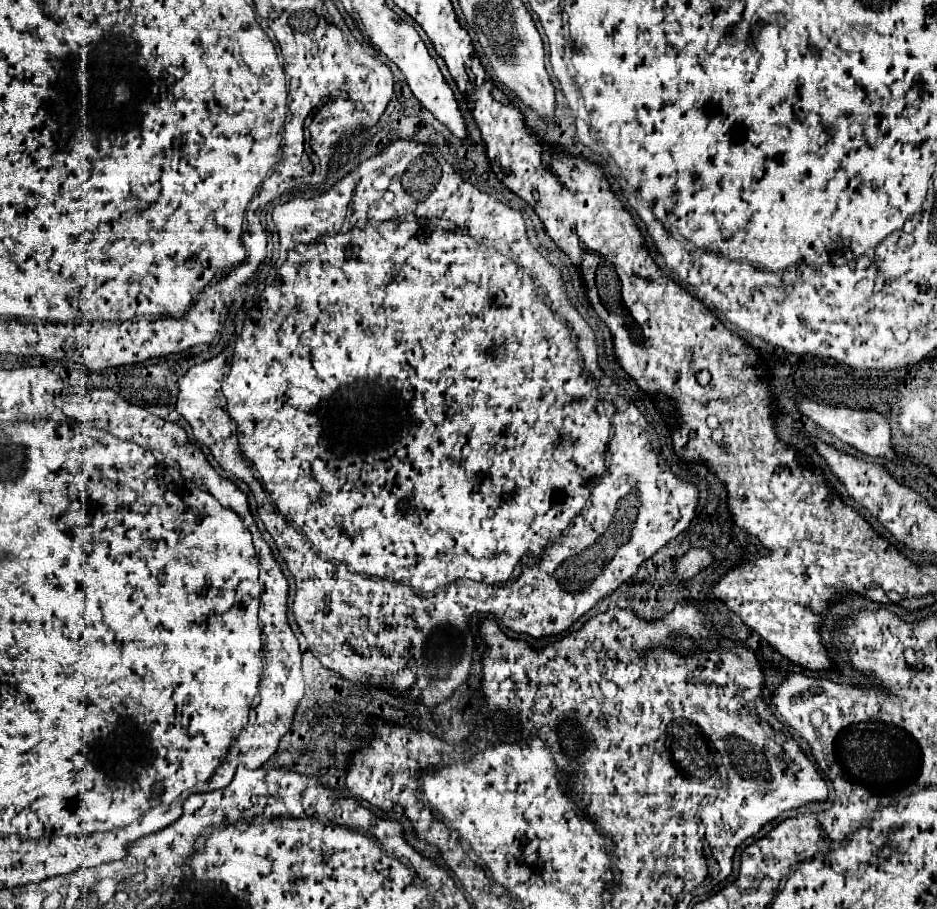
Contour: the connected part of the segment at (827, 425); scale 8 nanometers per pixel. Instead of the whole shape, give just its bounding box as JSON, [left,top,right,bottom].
[798,391,902,465]

